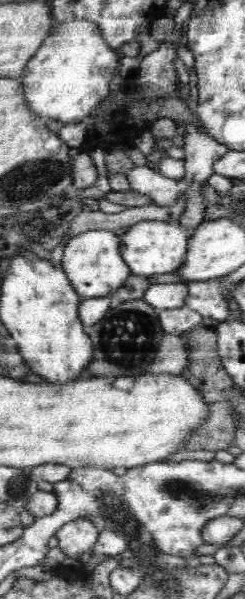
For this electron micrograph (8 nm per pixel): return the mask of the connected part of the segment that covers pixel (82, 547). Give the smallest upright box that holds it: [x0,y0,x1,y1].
[55,518,99,558]

